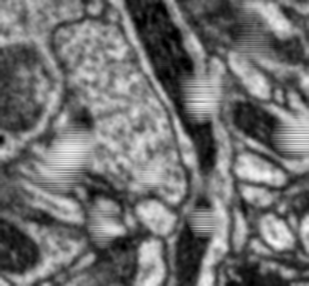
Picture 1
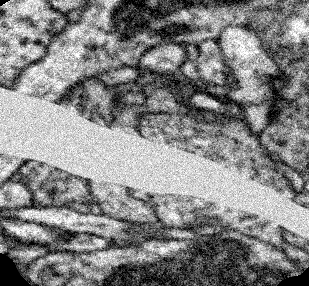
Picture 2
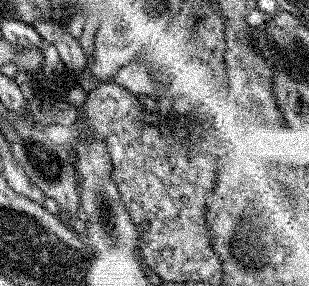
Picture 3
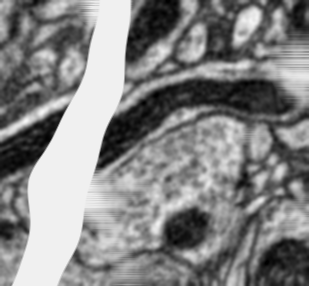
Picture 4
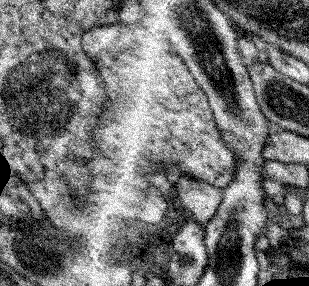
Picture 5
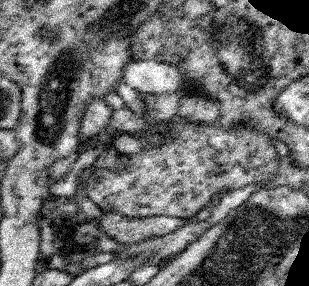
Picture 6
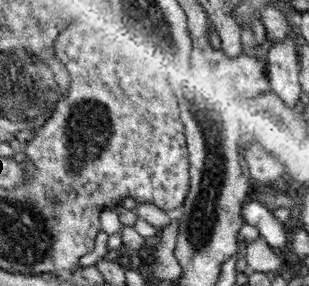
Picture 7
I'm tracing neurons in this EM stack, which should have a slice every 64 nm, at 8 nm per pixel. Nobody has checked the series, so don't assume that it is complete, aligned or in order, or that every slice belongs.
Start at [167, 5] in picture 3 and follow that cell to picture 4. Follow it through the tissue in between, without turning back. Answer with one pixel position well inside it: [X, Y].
[308, 131]

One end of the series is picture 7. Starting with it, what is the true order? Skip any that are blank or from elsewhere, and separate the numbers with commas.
7, 4, 1, 5, 3, 6, 2

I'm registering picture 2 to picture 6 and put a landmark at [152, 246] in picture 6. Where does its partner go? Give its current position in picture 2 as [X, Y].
[121, 222]

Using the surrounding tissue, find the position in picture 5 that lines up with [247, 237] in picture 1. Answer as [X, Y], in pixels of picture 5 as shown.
[287, 217]

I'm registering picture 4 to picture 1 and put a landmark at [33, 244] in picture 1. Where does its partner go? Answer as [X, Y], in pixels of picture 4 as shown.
[279, 249]

